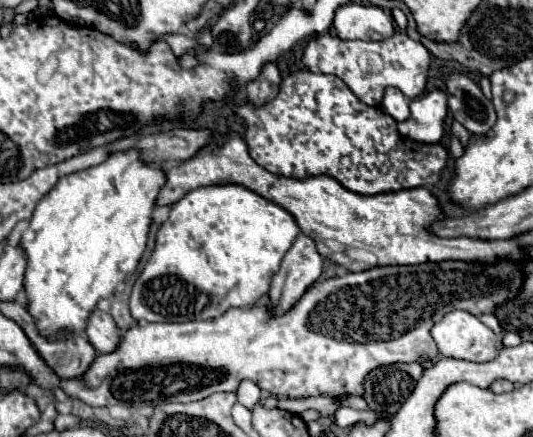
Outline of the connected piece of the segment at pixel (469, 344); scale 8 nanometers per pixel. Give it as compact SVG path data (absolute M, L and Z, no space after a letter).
M468 311L444 315L444 319L432 327L432 337L442 357L486 363L498 355L494 331Z

